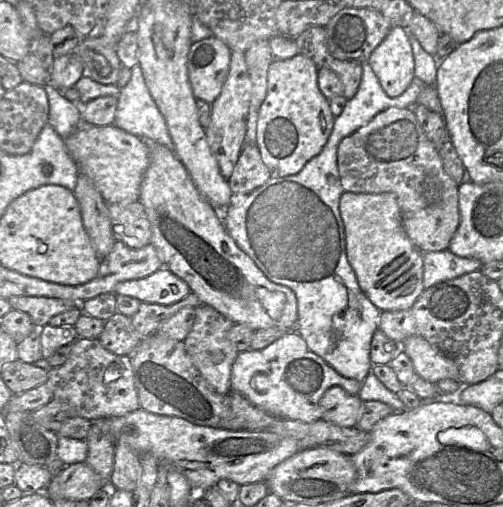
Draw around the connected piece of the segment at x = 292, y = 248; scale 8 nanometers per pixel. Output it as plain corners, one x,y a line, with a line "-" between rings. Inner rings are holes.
366,62
362,64
362,78
359,85
359,88
351,99
347,100
345,107
342,113
335,117
334,125
332,132
324,145
321,152
309,160
302,170
294,175
278,177
267,180
262,186
254,190
249,194
233,194
231,202
229,206
220,214
220,218
226,227
230,236
234,239
236,244
254,261
257,267
264,273
264,275
271,281
276,284
280,284
290,288
296,295
297,299
297,324
295,327
295,331
301,335
301,337
305,340
307,347
309,350
320,356
326,363
328,363
335,371
337,371
340,375
355,379
359,382
363,382
368,373
371,371
372,362
370,360
370,346
374,332
379,328
379,320
381,310
379,310
364,294
361,290
357,277
355,275
354,270
348,262
347,252
346,252
346,236
345,236
345,227
343,220
339,211
339,202
341,195
345,190
342,187
341,179
338,170
337,164
337,150
340,142
347,136
354,133
360,127
368,124
373,117
379,112
389,108
389,107
398,107
398,108
411,108
416,104
417,98
422,91
422,89
427,86
422,80
417,78
416,76
413,78
410,86
403,92
400,96
391,98
386,95
384,90
382,89
378,78
373,72
370,65

